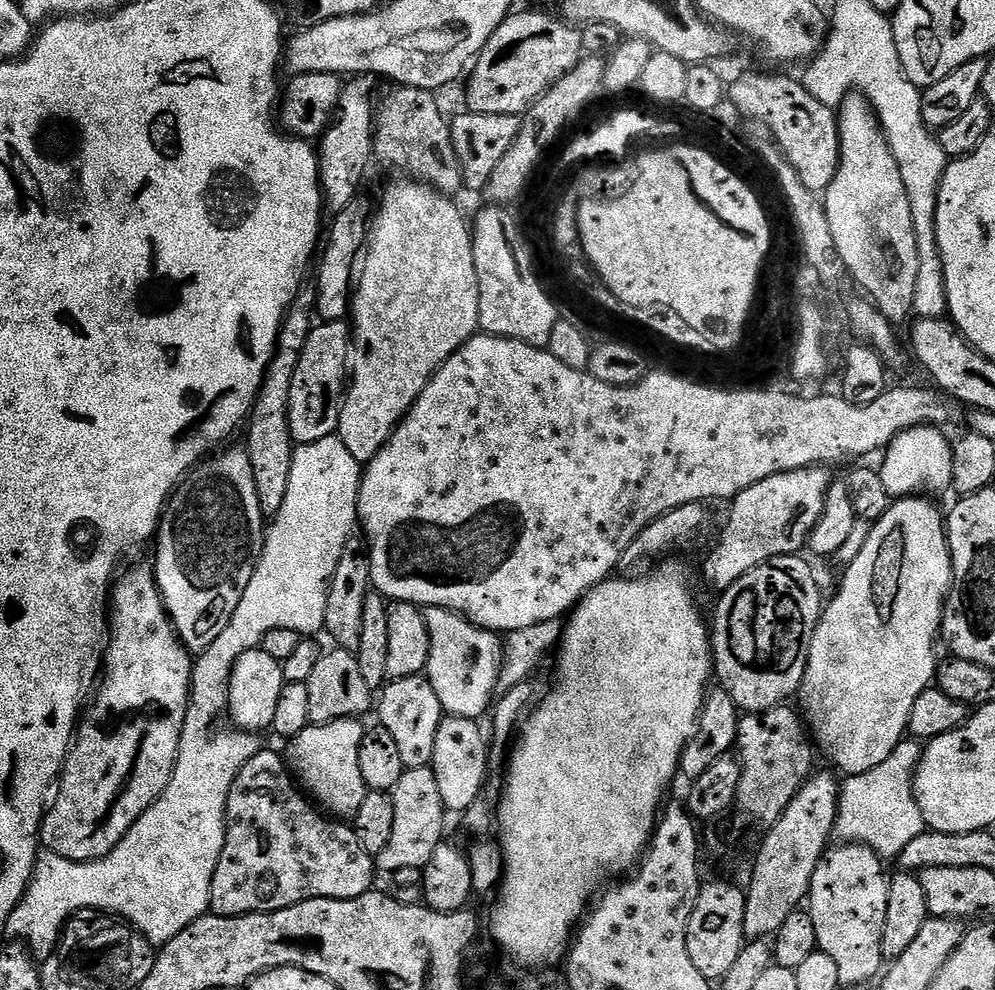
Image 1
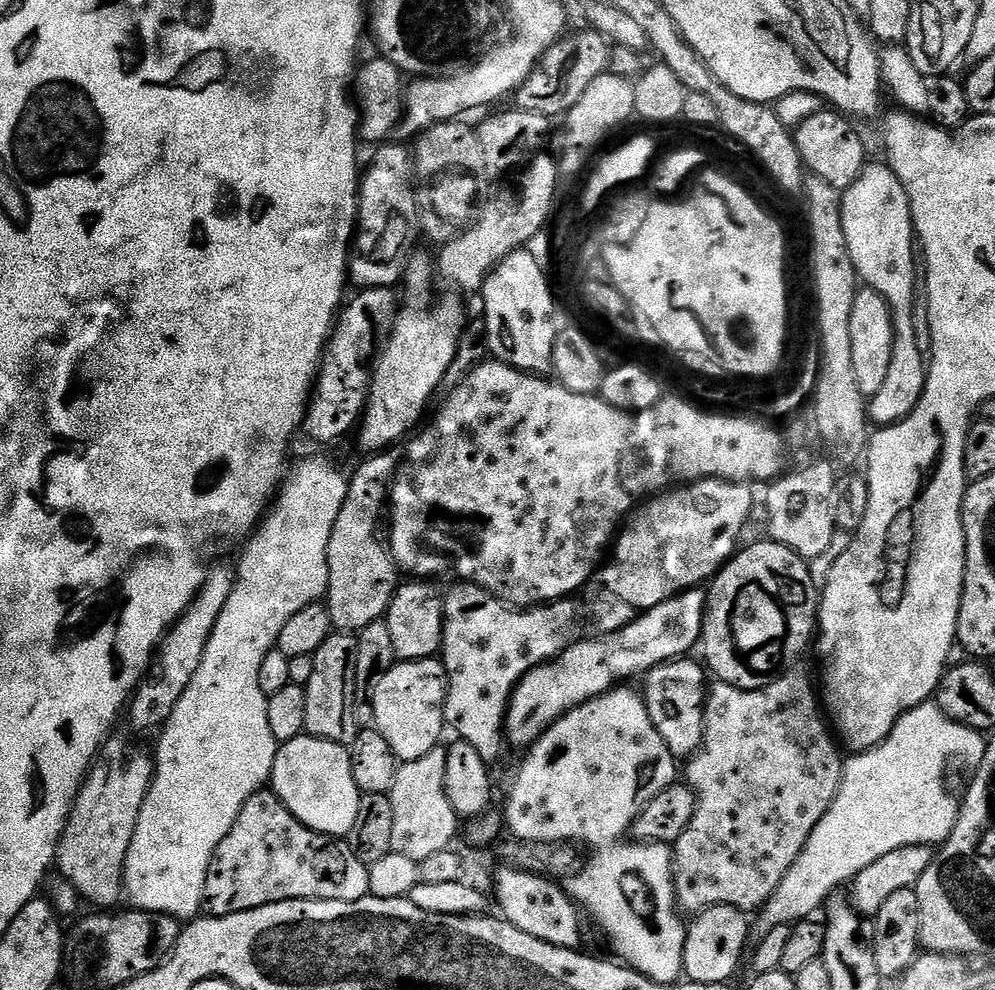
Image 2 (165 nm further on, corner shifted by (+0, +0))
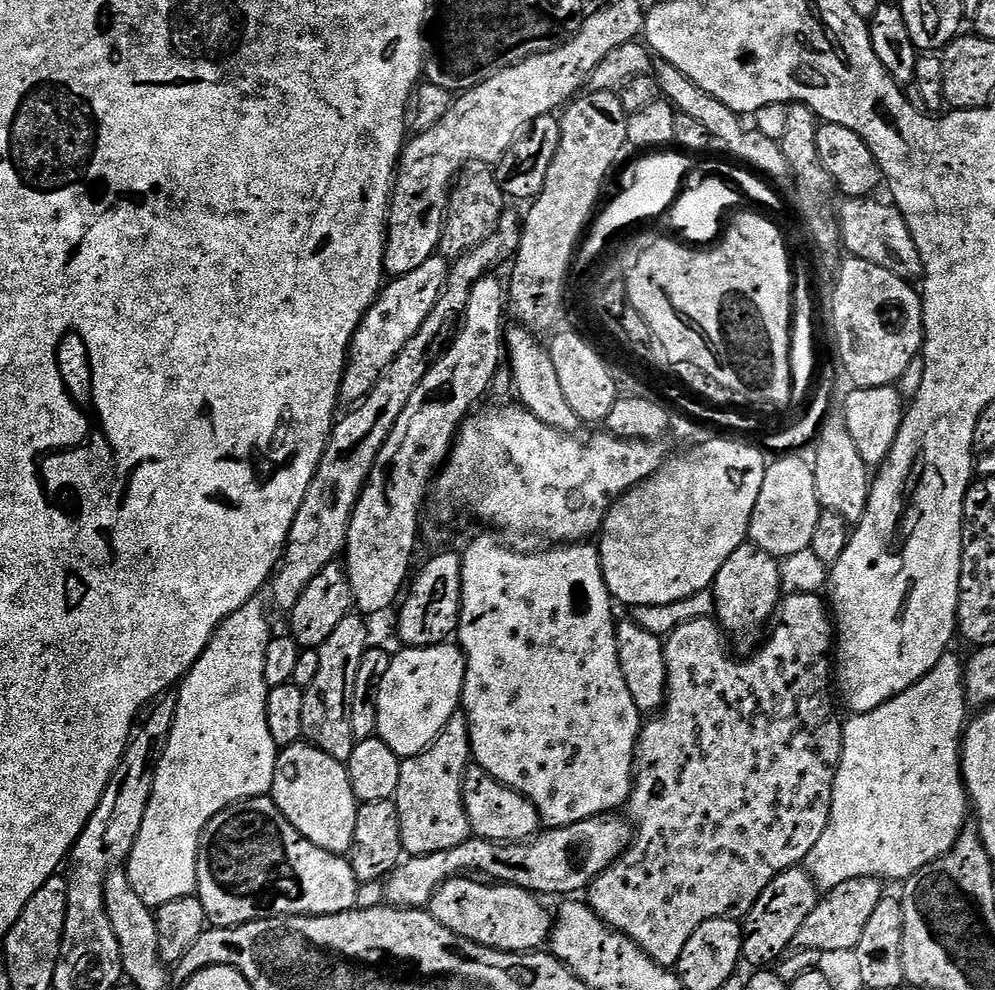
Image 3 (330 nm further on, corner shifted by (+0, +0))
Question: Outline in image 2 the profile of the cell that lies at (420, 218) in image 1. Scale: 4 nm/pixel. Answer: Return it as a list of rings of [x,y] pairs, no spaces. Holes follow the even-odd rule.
[[[419,254],[413,255],[402,281],[402,303],[388,343],[375,361],[368,403],[364,405],[364,415],[358,425],[360,448],[364,454],[391,449],[396,446],[392,444],[400,439],[403,441],[425,419],[424,411],[436,387],[444,384],[444,375],[461,351],[464,308],[456,300],[440,300],[432,304],[432,280],[434,282],[433,261]]]

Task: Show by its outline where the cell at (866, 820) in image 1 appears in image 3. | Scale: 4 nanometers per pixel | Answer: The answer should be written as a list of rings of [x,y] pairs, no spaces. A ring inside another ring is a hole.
[[[947,652],[941,655],[938,663],[919,682],[912,687],[908,687],[902,694],[890,698],[885,704],[878,706],[872,712],[852,714],[847,717],[849,720],[845,719],[843,721],[844,745],[842,746],[840,765],[836,771],[834,790],[832,791],[832,813],[822,838],[818,838],[814,850],[810,850],[806,861],[808,875],[816,881],[821,889],[837,888],[842,886],[842,882],[850,882],[858,878],[872,878],[881,882],[904,880],[907,876],[912,878],[920,873],[927,864],[933,864],[935,860],[940,860],[957,847],[958,841],[961,839],[961,837],[959,838],[960,831],[964,828],[964,811],[967,813],[970,808],[970,801],[964,791],[960,775],[960,754],[958,751],[958,745],[964,735],[966,721],[970,716],[970,705],[964,695],[963,663],[953,654]]]

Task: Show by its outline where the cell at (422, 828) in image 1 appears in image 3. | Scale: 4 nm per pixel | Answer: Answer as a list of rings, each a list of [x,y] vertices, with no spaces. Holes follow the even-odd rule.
[[[463,719],[451,720],[431,746],[422,754],[409,756],[400,761],[400,777],[394,803],[402,826],[404,852],[408,856],[425,856],[438,850],[450,850],[463,840],[469,839],[470,829],[464,809],[464,774],[470,767],[468,725]]]

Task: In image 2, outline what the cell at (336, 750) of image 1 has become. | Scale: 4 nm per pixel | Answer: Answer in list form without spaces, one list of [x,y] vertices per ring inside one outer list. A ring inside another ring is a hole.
[[[307,734],[279,745],[272,767],[270,788],[284,803],[286,810],[290,810],[290,814],[294,814],[294,818],[298,818],[298,822],[302,822],[310,830],[337,838],[347,837],[354,830],[354,818],[358,818],[358,802],[362,793],[354,782],[352,754],[345,745]]]

